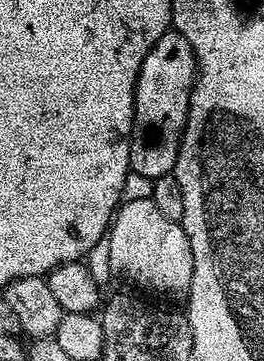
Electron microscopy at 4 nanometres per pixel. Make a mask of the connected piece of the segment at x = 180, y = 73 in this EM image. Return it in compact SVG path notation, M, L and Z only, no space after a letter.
M168 30L151 45L147 57L143 57L143 65L139 69L139 77L135 85L135 101L133 102L133 136L129 139L129 169L141 173L146 181L152 181L170 174L181 148L181 134L187 121L189 98L193 88L193 78L197 75L197 59L193 56L193 47L178 31Z

